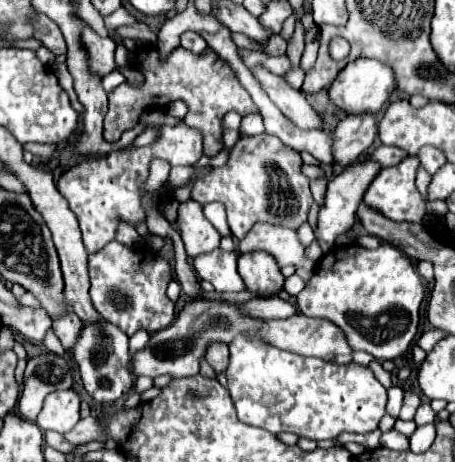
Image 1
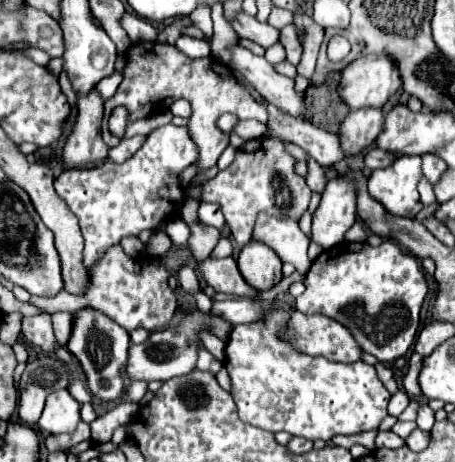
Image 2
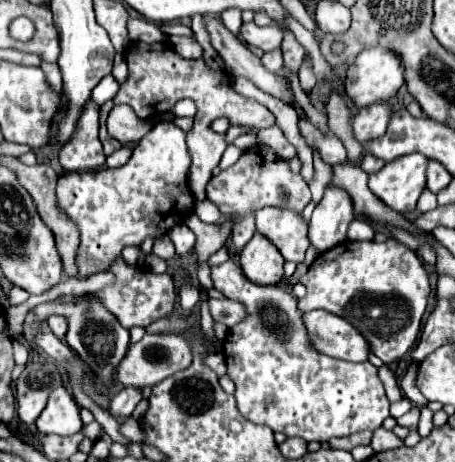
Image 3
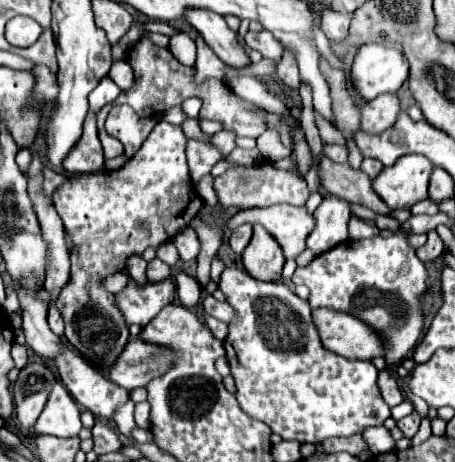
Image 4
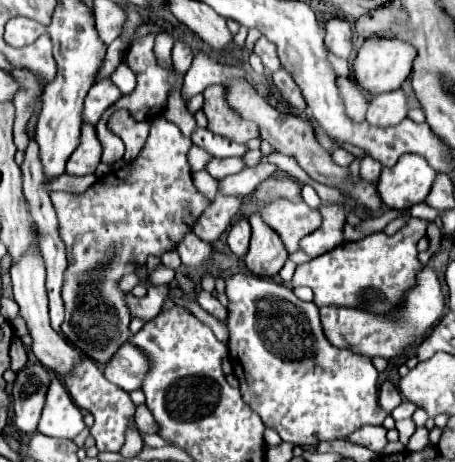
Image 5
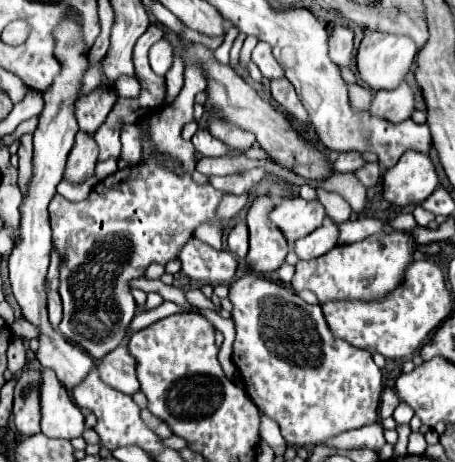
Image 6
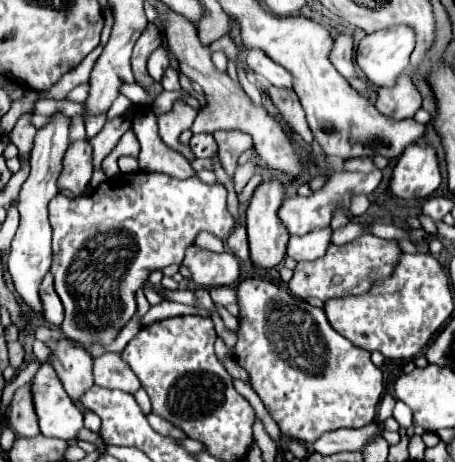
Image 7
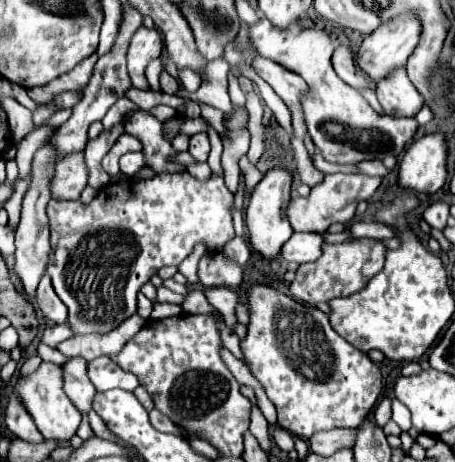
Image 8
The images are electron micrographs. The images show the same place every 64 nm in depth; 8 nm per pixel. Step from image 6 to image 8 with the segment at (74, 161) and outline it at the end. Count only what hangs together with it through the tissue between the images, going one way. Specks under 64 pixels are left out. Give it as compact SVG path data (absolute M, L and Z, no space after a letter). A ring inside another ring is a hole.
M66 156L56 164L56 172L52 176L52 198L54 200L78 200L80 192L86 186L86 168L84 156Z

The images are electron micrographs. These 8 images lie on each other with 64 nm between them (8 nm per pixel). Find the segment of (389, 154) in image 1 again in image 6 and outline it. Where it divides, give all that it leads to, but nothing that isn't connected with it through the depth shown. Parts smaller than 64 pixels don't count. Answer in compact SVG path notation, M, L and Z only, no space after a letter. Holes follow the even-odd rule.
M368 162L368 168L360 168L360 172L356 172L356 178L358 178L366 188L372 188L372 186L378 184L380 174L382 174L382 172L380 172L380 166Z

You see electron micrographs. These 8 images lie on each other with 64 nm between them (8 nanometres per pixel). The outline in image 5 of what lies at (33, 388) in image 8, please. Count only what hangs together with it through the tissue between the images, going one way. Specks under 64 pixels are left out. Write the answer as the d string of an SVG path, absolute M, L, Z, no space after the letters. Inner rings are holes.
M52 376L46 390L46 404L38 424L38 432L54 438L76 438L84 430L82 410L72 402L64 384Z

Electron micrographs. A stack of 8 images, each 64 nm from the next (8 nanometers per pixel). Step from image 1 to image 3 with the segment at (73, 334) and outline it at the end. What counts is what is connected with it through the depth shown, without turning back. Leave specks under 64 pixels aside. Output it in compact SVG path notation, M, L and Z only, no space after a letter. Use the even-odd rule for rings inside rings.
M52 314L52 316L48 318L48 326L50 326L50 330L54 332L54 336L56 336L56 338L64 340L64 334L66 334L66 320L64 320L62 316Z

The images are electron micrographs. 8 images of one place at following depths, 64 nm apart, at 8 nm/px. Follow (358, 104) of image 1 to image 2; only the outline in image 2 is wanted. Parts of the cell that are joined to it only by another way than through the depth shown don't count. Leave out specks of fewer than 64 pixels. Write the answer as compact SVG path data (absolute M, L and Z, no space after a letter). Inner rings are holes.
M364 54L360 58L356 58L354 62L350 62L344 70L342 70L342 82L338 86L338 94L340 98L352 108L380 108L388 102L390 96L396 94L396 90L402 86L402 78L398 72L398 66L394 64L394 60L390 56L384 54Z

